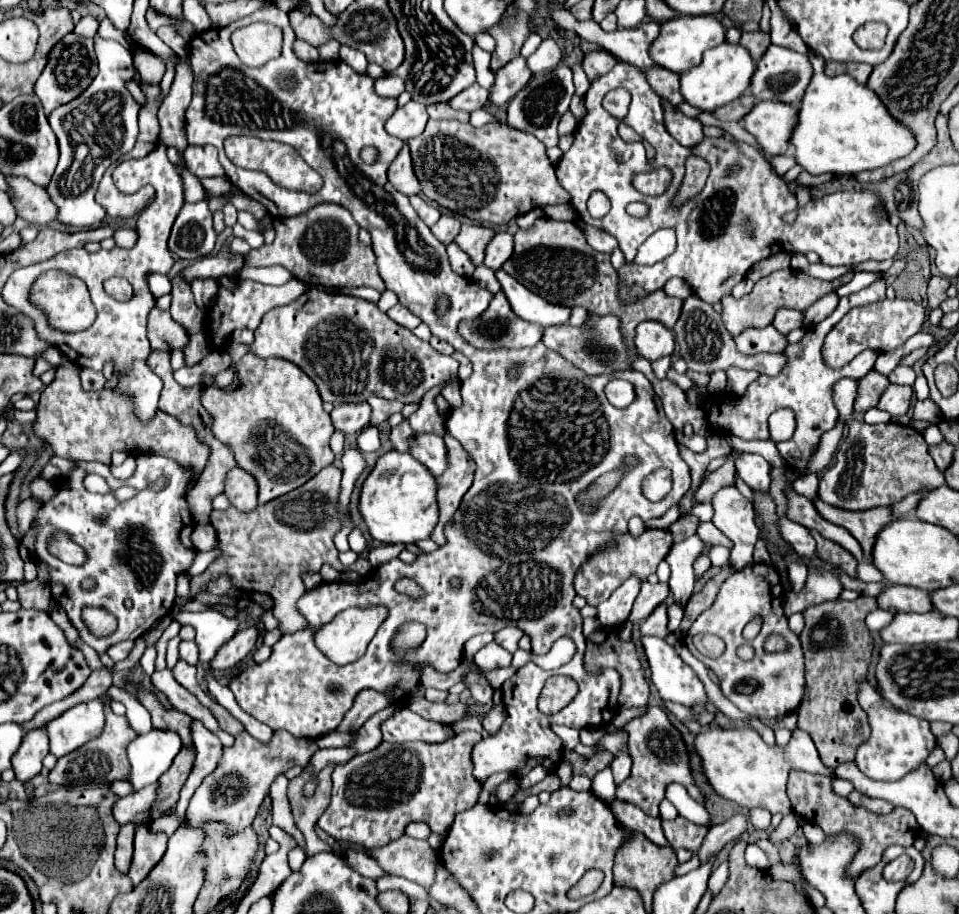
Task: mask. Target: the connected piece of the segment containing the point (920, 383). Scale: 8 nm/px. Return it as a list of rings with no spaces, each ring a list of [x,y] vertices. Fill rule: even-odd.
[[[923,374],[917,376],[917,380],[915,380],[915,384],[913,384],[913,390],[915,390],[917,400],[927,400],[927,398],[929,398],[929,386],[927,386],[927,380],[925,380]]]

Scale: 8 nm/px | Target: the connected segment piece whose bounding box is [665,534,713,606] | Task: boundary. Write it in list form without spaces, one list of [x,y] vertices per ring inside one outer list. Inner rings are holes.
[[[689,536],[683,542],[675,544],[671,548],[671,552],[667,554],[667,562],[671,566],[671,578],[669,578],[669,588],[675,596],[675,602],[681,606],[687,606],[691,594],[693,594],[693,584],[695,584],[695,576],[691,576],[691,568],[693,562],[705,554],[709,556],[713,544],[701,542],[701,538]]]

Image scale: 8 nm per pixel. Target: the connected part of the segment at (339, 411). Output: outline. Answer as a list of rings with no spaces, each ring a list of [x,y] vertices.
[[[367,402],[337,404],[331,410],[331,420],[335,428],[345,434],[359,432],[371,420],[371,406]]]

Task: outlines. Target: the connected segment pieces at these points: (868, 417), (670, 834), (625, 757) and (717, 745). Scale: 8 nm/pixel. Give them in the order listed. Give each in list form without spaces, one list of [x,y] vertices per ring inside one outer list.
[[[871,408],[871,410],[867,410],[867,412],[865,412],[863,420],[865,420],[867,424],[879,424],[879,422],[889,422],[889,420],[891,420],[891,414],[887,414],[887,412],[881,412],[881,410],[877,410],[877,408]]]
[[[677,816],[675,820],[663,820],[661,824],[663,824],[665,838],[673,850],[687,848],[695,852],[707,834],[705,826],[697,826],[695,822],[685,822],[685,818],[681,816]]]
[[[619,752],[610,765],[615,785],[625,782],[625,778],[630,776],[631,772],[631,756],[627,752]]]
[[[705,724],[695,738],[695,750],[701,758],[701,768],[705,772],[705,778],[715,794],[731,802],[737,802],[739,806],[745,808],[755,808],[755,806],[765,808],[771,814],[793,812],[789,798],[785,794],[787,774],[791,768],[825,776],[830,774],[830,777],[834,777],[834,773],[821,764],[811,734],[801,728],[793,732],[789,746],[779,748],[779,746],[767,746],[755,730],[747,730],[747,728],[727,730],[721,726]]]

